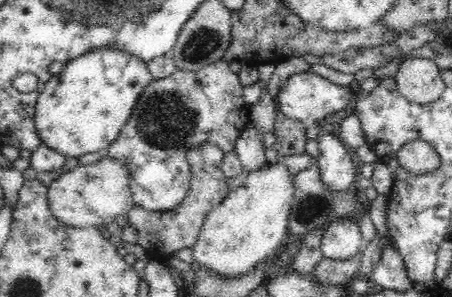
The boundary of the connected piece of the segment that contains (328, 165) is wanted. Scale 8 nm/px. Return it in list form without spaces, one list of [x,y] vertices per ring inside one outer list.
[[[320,129],[316,141],[319,150],[316,159],[325,187],[330,192],[347,192],[355,188],[358,172],[337,135]]]

